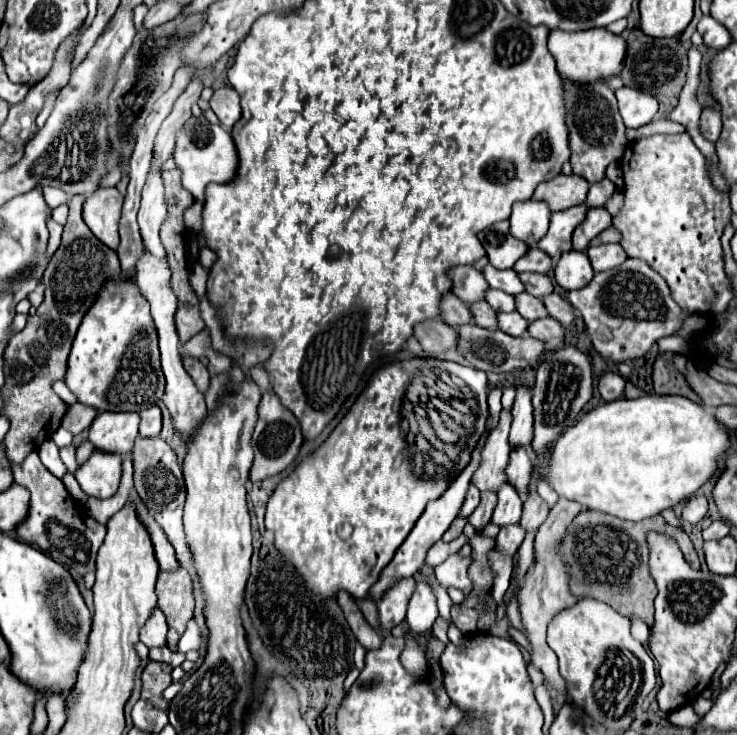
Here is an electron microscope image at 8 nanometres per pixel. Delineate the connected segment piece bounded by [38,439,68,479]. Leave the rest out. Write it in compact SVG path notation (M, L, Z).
M48 439L48 441L44 441L44 443L40 445L38 455L40 455L40 461L44 463L44 467L46 467L54 477L62 479L62 477L66 475L68 469L66 469L66 465L62 463L62 459L60 459L60 455L58 455L58 447L56 447L56 443L54 443L52 439Z

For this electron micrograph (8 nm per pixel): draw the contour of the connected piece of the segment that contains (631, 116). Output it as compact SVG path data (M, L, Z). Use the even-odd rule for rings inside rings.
M622 87L616 91L616 99L618 99L618 111L624 119L624 125L632 129L648 125L658 111L656 97L650 97L648 93L642 93L638 89Z

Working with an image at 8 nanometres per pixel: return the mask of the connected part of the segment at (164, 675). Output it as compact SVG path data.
M148 663L140 675L142 679L142 693L140 697L150 701L152 705L160 707L160 709L168 709L168 701L162 697L162 691L172 683L170 673L172 673L172 665L168 663Z

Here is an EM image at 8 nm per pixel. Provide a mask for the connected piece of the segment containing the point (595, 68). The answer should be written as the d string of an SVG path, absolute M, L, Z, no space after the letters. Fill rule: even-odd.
M586 29L578 33L550 31L548 49L556 61L558 73L574 83L590 83L598 79L610 79L620 75L622 61L626 55L626 41L620 35L610 33L608 29Z

